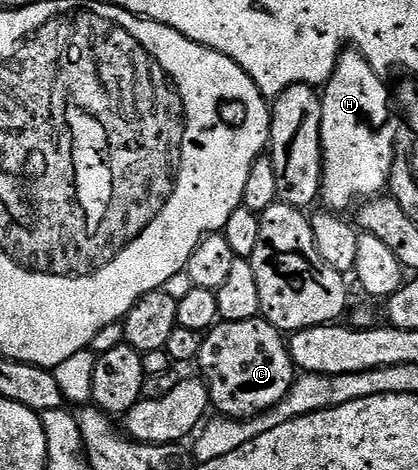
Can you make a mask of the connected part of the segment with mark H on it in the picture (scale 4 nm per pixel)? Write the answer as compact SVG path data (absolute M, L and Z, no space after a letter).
M348 46L343 49L336 63L336 68L327 84L323 85L320 101L322 102L322 130L320 141L324 151L324 174L322 177L322 200L331 211L347 213L347 208L355 209L369 200L375 200L380 192L389 187L392 174L398 164L396 159L396 139L402 132L402 120L394 111L394 96L384 85L384 80L377 69L370 66L357 48Z

